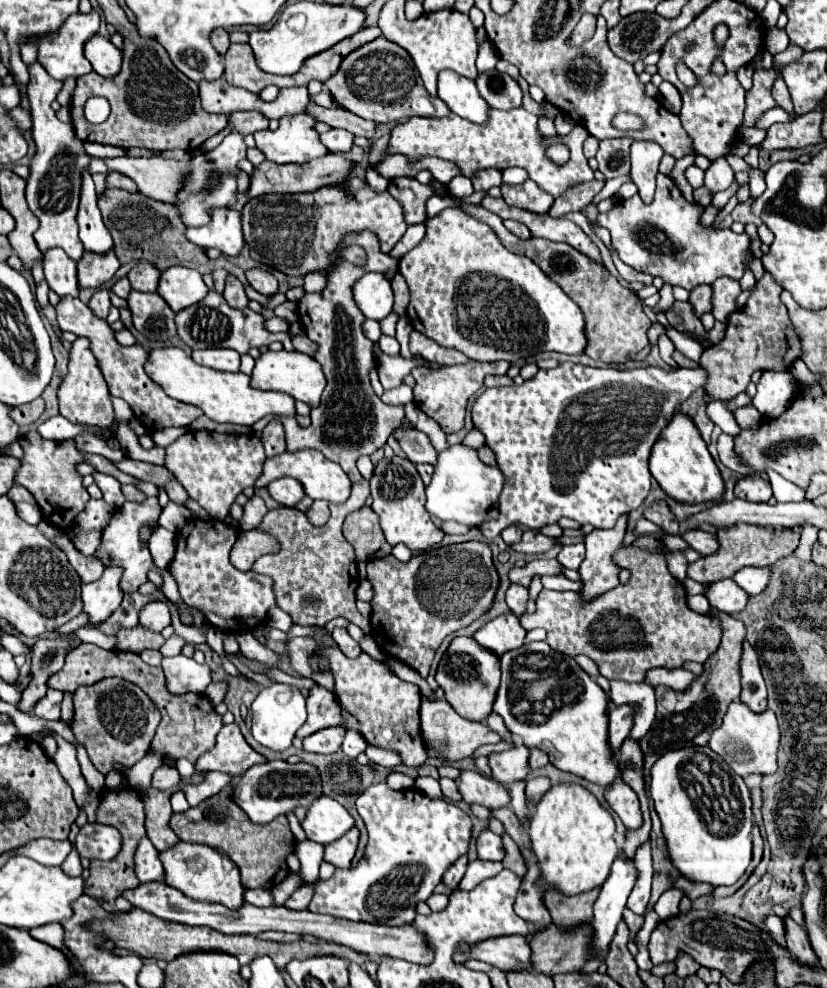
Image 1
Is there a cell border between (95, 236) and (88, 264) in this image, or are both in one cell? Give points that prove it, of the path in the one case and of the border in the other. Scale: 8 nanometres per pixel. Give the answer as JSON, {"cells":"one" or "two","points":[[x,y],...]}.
{"cells":"two","points":[[84,252],[90,251],[94,254],[106,255],[113,250]]}

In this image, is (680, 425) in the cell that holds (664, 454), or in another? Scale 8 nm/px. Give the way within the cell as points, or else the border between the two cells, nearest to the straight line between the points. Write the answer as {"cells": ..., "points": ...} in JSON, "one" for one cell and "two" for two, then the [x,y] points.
{"cells":"one","points":[[664,460],[683,445]]}

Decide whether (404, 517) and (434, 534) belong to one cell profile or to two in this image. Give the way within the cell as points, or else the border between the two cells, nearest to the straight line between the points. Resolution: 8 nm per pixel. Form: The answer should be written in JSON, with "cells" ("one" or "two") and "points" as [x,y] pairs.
{"cells":"one","points":[[418,541]]}

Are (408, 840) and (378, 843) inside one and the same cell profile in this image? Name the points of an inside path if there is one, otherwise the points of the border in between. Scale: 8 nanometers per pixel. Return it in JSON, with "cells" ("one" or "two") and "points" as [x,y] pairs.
{"cells":"one","points":[[394,845]]}

